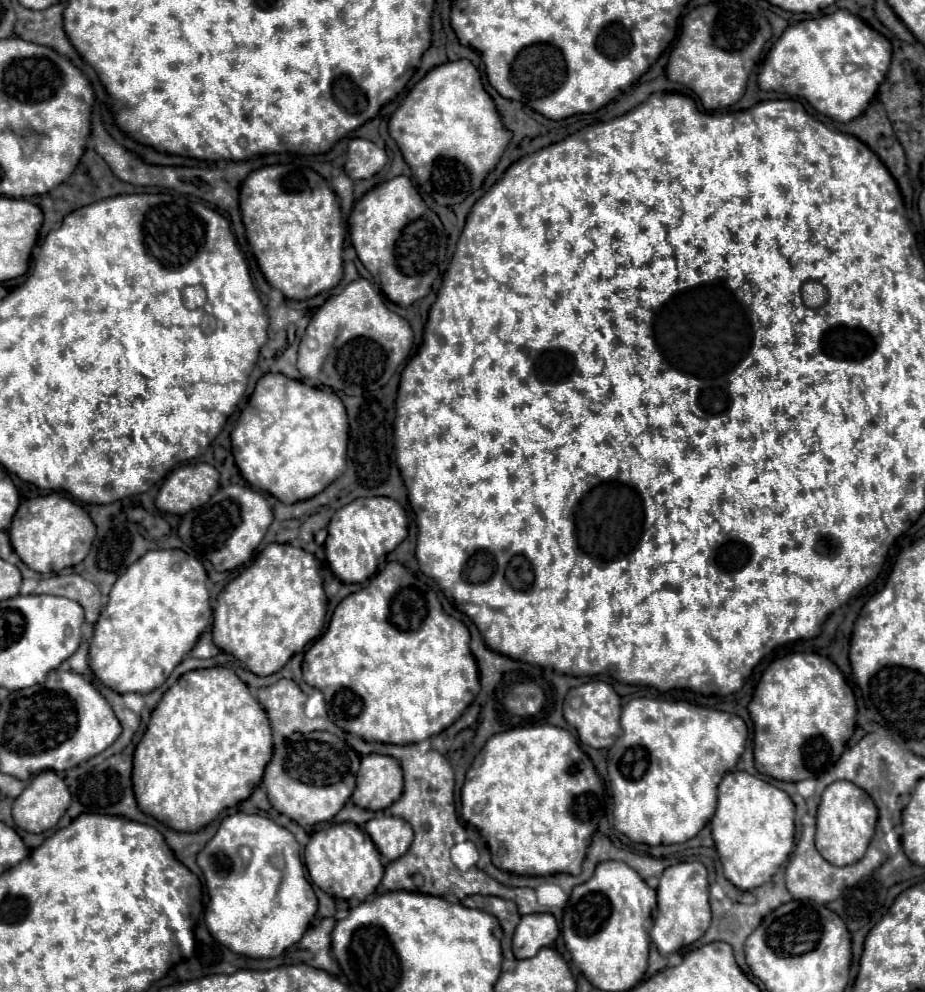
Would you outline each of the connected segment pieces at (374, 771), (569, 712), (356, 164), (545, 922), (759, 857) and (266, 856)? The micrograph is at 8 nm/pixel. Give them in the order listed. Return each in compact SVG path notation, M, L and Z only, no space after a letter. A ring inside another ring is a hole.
M371 753L361 759L357 787L351 801L369 811L387 809L403 793L403 771L389 755Z
M589 681L581 687L571 689L563 703L563 715L565 715L567 723L577 729L579 741L589 747L609 749L615 743L615 739L621 735L621 725L619 725L621 697L605 681Z
M351 139L345 171L351 179L371 179L387 163L387 153L367 139Z
M551 913L523 915L513 935L513 953L517 959L535 957L541 947L549 947L559 935L559 925Z
M729 771L719 783L717 811L711 819L711 833L725 877L741 891L769 883L795 847L793 819L795 805L785 791L745 771Z
M235 813L221 821L213 839L197 855L197 865L203 871L209 905L205 909L205 923L213 939L233 953L251 957L251 959L269 959L279 957L287 947L295 945L307 931L311 919L317 911L317 897L313 887L305 877L305 870L300 858L300 845L293 833L285 827L279 827L275 821L261 815ZM239 847L251 847L253 857L248 861L239 855Z

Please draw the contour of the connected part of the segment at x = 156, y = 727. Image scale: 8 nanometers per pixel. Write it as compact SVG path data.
M211 667L211 669L195 669L195 671L189 671L183 677L179 677L165 691L165 695L161 697L159 705L151 713L151 721L147 725L145 735L141 737L141 741L135 747L135 753L133 753L133 789L135 789L137 805L139 805L139 809L145 815L153 815L157 821L165 823L167 827L171 827L175 831L185 831L185 833L199 831L205 825L209 825L213 819L217 819L217 815L221 811L239 805L241 801L245 801L253 793L253 789L259 785L259 781L263 777L265 765L271 761L271 755L273 755L273 737L271 737L271 727L269 727L267 713L263 711L263 707L259 705L259 701L249 693L247 685L235 675L235 671L231 671L227 667Z

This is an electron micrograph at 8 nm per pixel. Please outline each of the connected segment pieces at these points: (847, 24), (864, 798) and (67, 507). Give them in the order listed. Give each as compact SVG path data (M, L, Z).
M839 9L831 15L807 19L793 27L787 27L785 33L779 37L779 41L771 47L763 63L763 69L759 73L759 87L763 91L777 91L777 93L787 93L791 97L801 97L815 111L835 121L847 123L865 113L881 81L885 79L889 63L891 63L891 43L881 33L871 29L861 17L845 9Z
M835 781L823 791L817 809L817 835L815 835L817 851L831 865L839 867L853 865L865 855L867 845L875 833L875 823L877 823L877 807L873 799L851 781Z
M51 493L45 497L25 499L19 505L19 511L7 533L15 553L23 563L37 573L49 575L67 567L75 567L87 557L95 539L95 523L91 521L89 513L81 505L73 503L67 495Z

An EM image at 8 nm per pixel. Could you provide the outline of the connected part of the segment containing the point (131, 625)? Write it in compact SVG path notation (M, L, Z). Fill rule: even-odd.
M157 549L147 551L139 561L135 561L113 585L111 599L99 621L95 623L95 633L89 649L89 665L93 673L113 691L119 693L151 693L161 687L181 659L195 647L199 635L211 625L211 605L207 591L207 573L203 565L181 549Z

